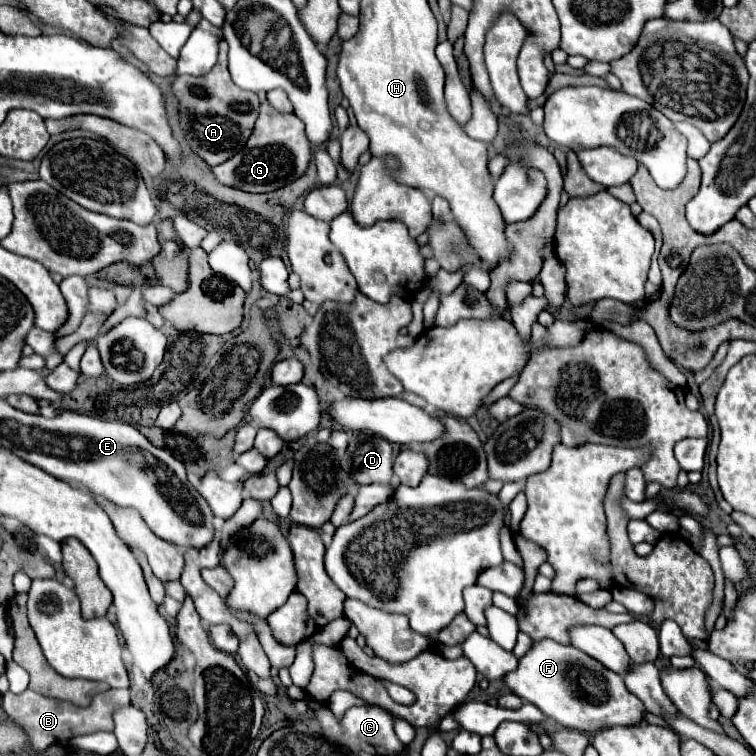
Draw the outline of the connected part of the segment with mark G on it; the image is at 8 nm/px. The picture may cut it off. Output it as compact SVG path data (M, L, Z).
M263 93L261 111L259 111L253 135L247 141L245 149L239 151L229 161L217 165L213 173L223 185L237 187L249 193L269 193L301 177L307 171L309 161L311 161L311 145L305 137L301 119L295 113L279 113L277 109L273 109Z

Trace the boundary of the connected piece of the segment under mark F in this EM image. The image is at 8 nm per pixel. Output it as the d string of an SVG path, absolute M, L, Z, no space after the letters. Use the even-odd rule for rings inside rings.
M541 639L519 659L519 667L503 677L503 683L523 701L537 705L559 725L579 731L597 731L615 725L637 725L643 719L643 703L625 685L623 677L603 667L573 645Z

